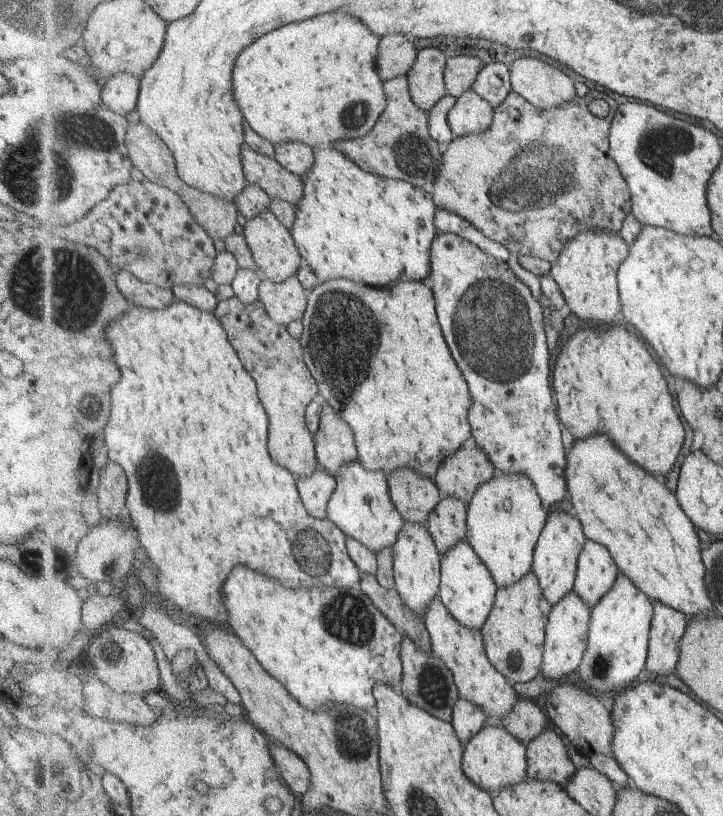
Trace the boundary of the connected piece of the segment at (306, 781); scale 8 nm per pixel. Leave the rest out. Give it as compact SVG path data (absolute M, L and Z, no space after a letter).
M271 743L270 752L282 778L297 796L311 792L312 772L295 751L284 744Z

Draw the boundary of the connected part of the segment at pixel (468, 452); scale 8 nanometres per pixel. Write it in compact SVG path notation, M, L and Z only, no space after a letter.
M476 441L473 444L463 446L447 457L435 478L443 496L461 497L467 505L473 500L478 488L498 473L487 451L477 445Z

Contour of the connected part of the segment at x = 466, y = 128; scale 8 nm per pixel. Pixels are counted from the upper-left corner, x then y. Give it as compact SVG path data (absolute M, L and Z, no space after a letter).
M471 88L458 98L449 111L448 121L454 136L462 137L487 130L493 122L493 116L493 105Z

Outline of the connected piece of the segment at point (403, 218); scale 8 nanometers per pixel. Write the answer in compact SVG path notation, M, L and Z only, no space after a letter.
M316 146L314 148L314 155L315 164L313 168L303 176L305 185L304 195L296 204L296 221L291 231L302 257L314 268L321 282L331 279L348 278L349 280L353 280L353 282L359 282L359 284L383 288L394 285L399 281L407 282L429 279L431 270L431 247L435 237L439 235L434 223L439 208L434 201L431 188L416 187L410 182L392 179L365 170L355 161L352 161L342 150L339 150L337 146Z

